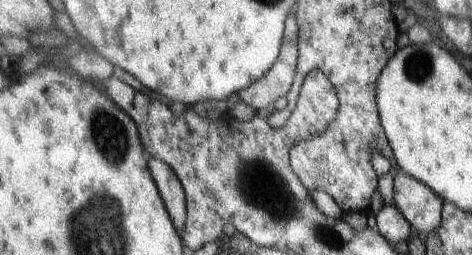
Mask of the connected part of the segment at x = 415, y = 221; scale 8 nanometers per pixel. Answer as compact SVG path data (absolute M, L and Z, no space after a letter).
M399 171L394 177L395 207L419 233L431 233L442 224L443 200L425 184Z

